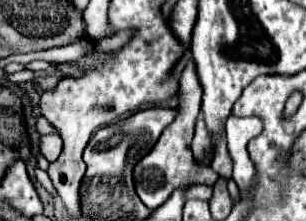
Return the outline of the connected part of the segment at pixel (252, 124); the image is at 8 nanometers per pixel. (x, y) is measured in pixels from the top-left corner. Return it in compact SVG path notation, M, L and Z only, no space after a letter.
M229 116L225 123L227 144L231 158L243 158L247 142L261 132L261 120L257 117Z

